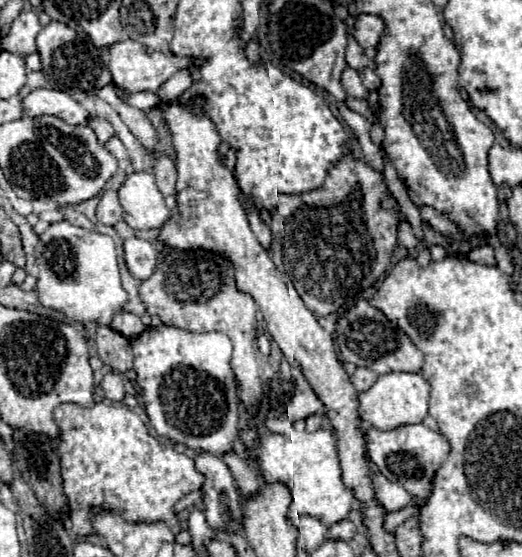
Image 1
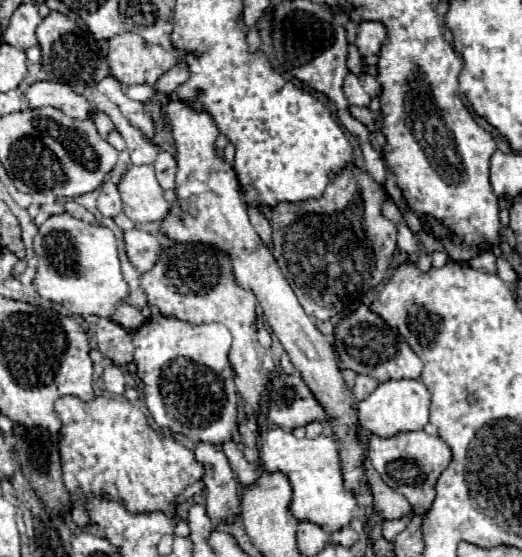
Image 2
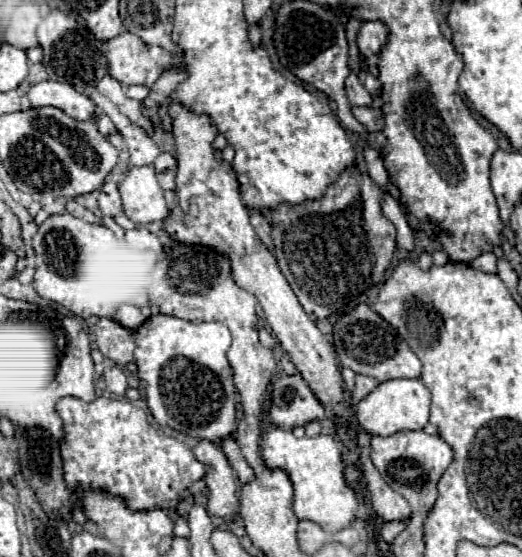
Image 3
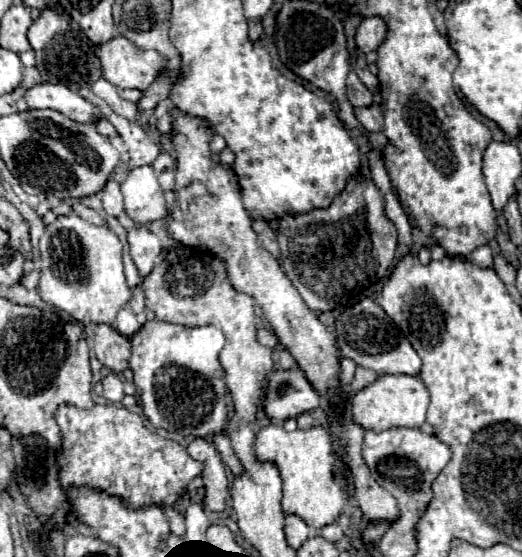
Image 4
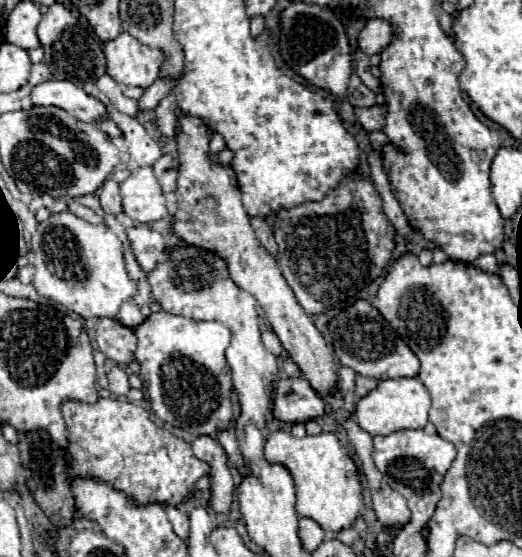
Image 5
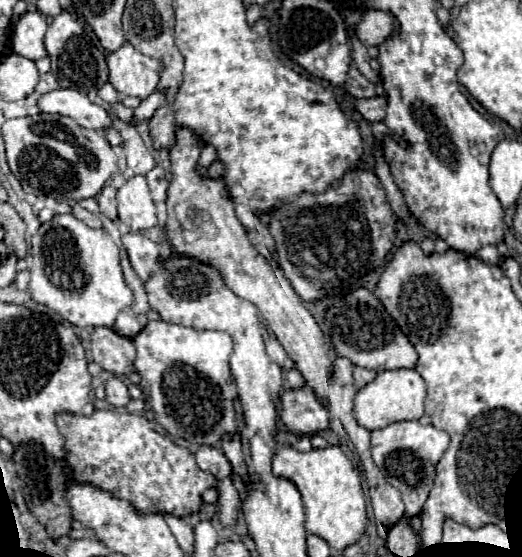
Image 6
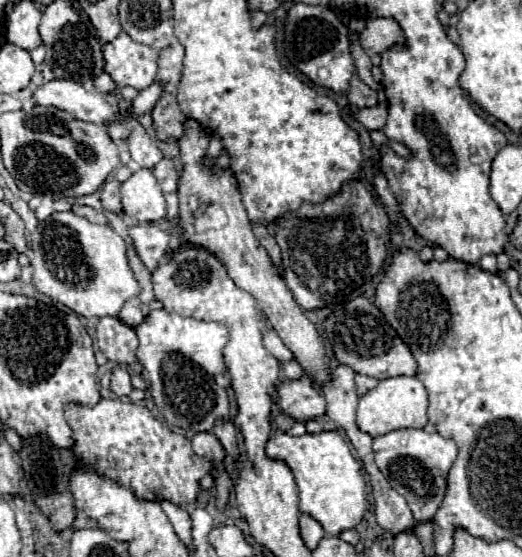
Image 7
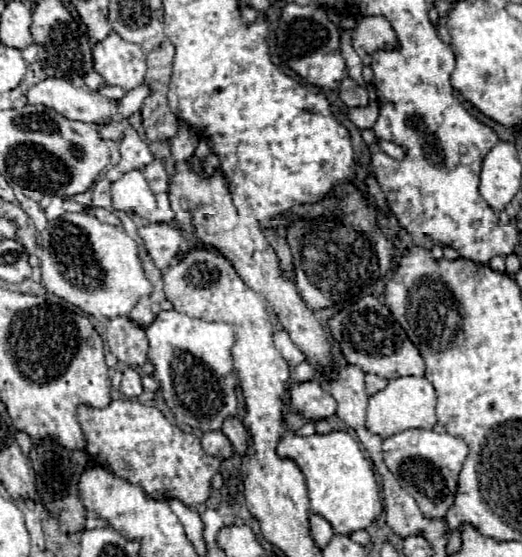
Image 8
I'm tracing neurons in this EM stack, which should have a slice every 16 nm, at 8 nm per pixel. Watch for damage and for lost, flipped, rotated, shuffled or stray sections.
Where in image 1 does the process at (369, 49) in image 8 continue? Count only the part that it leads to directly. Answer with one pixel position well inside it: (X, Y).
(368, 30)

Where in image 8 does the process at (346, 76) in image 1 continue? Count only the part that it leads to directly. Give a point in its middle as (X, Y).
(352, 95)

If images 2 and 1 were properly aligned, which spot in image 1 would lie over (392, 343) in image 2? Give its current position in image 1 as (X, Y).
(391, 336)

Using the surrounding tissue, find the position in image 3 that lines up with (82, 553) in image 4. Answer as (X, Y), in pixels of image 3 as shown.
(88, 549)

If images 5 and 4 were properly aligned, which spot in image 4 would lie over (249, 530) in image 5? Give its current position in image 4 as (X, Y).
(240, 526)

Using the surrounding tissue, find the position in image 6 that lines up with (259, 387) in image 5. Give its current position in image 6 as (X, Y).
(264, 398)

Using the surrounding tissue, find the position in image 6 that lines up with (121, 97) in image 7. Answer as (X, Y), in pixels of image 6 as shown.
(122, 106)

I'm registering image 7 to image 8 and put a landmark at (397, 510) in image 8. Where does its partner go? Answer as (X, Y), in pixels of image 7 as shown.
(387, 509)

